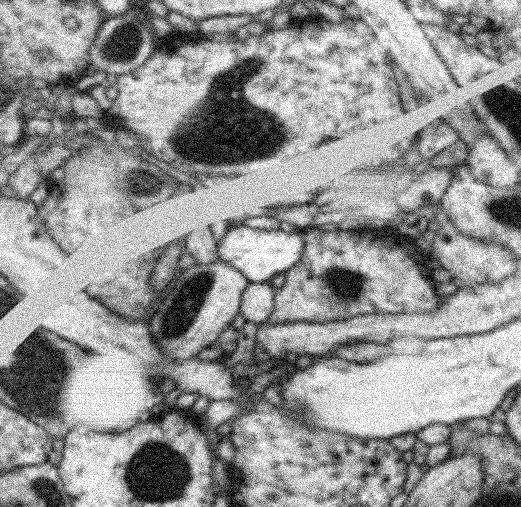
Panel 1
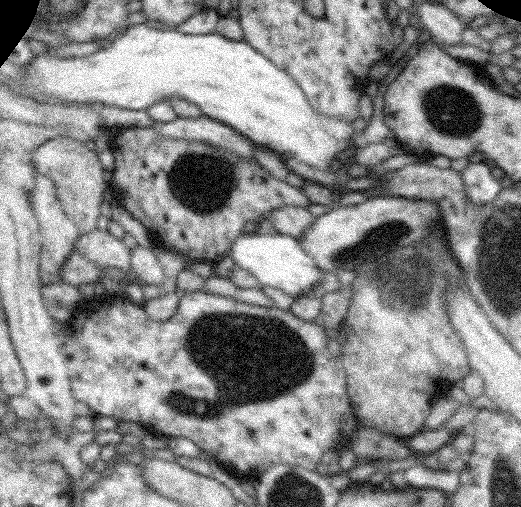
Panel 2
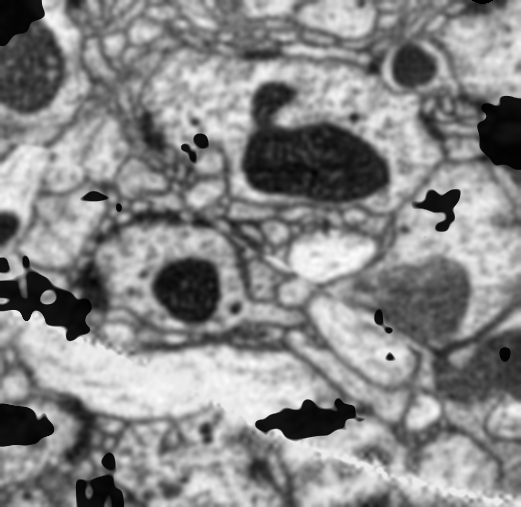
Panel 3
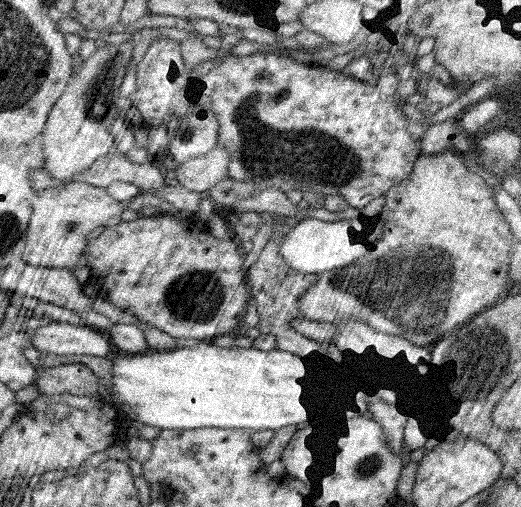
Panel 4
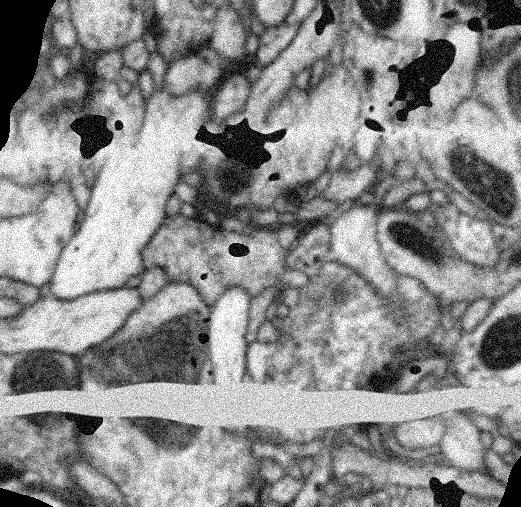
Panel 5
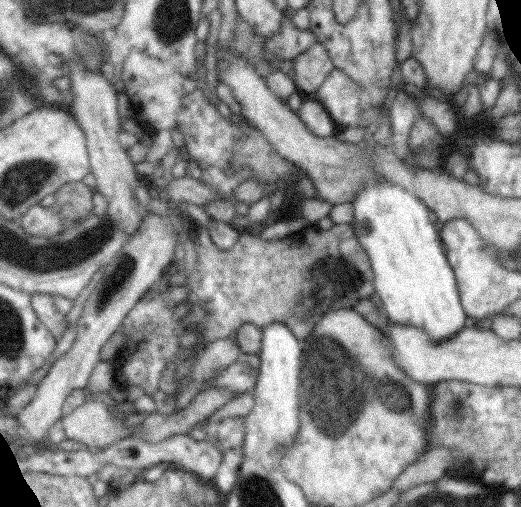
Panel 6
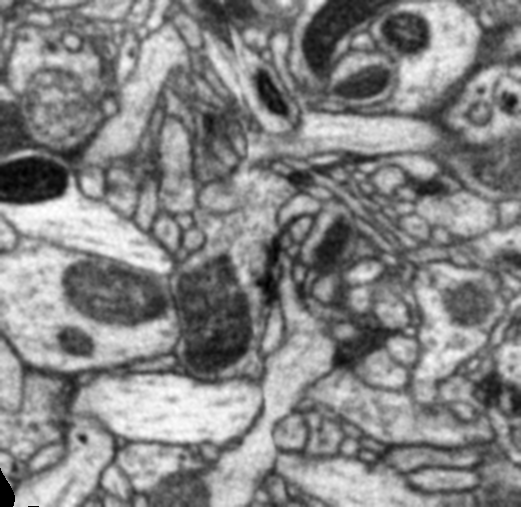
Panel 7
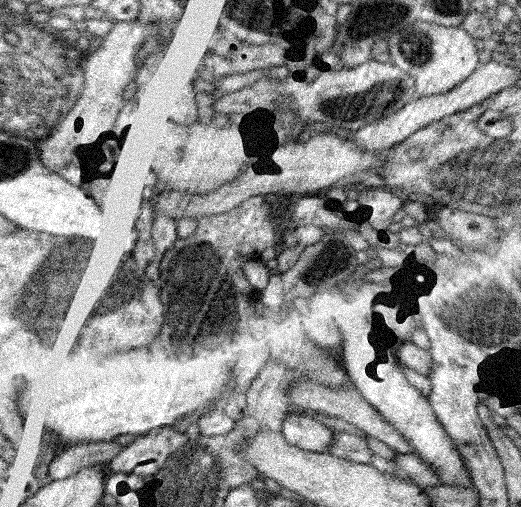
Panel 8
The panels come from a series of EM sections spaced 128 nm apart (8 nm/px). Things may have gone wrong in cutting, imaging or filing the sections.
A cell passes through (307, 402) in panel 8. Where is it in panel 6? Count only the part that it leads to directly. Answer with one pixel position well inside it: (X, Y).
(365, 48)

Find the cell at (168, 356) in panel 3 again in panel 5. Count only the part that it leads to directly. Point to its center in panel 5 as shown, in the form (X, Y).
(128, 196)

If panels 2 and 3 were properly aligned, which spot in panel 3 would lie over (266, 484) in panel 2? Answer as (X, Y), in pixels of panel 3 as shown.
(381, 62)

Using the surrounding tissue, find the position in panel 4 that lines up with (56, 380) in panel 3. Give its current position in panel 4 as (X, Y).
(75, 381)

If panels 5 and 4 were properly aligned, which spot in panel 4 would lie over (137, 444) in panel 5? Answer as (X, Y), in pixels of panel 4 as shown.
(468, 278)

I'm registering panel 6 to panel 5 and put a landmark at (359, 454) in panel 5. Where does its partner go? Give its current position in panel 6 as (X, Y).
(135, 438)

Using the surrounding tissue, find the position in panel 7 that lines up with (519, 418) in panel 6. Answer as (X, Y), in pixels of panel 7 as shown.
(28, 440)

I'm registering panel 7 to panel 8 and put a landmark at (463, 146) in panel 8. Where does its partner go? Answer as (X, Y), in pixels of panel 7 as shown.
(475, 123)

